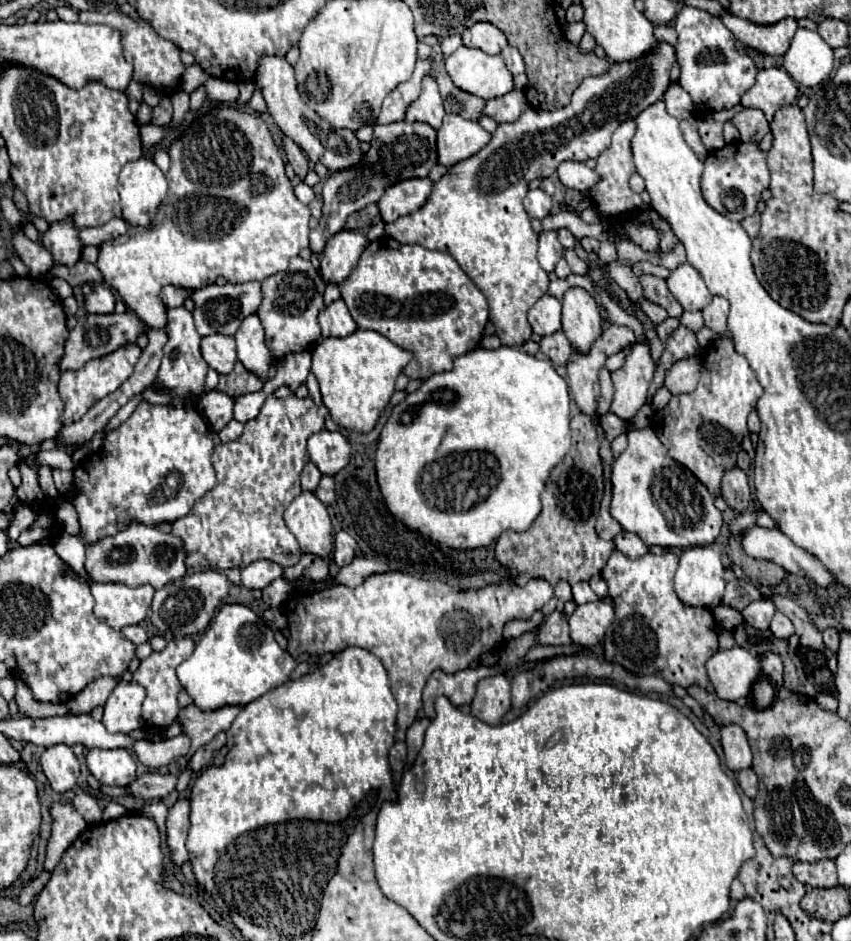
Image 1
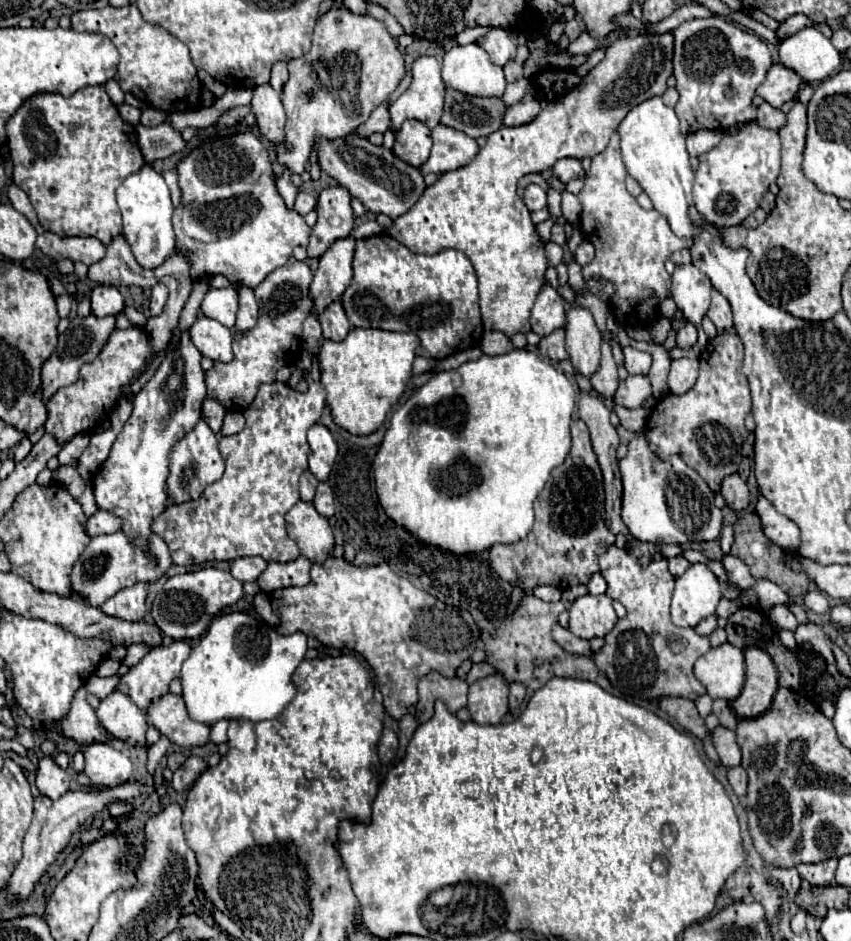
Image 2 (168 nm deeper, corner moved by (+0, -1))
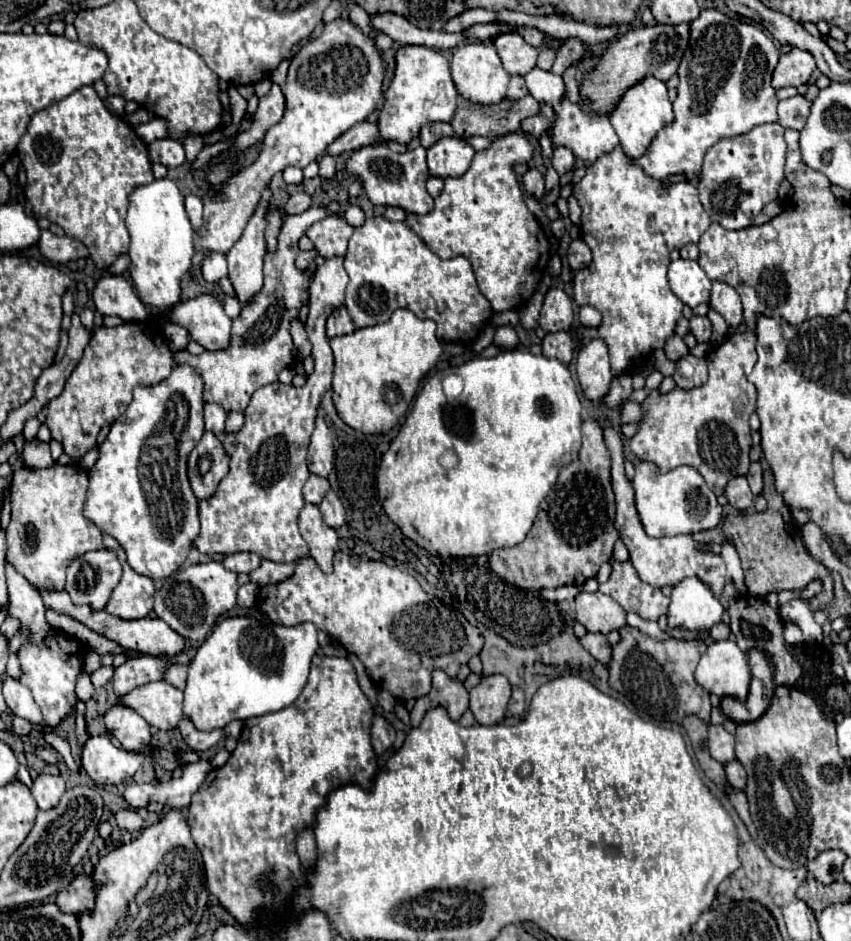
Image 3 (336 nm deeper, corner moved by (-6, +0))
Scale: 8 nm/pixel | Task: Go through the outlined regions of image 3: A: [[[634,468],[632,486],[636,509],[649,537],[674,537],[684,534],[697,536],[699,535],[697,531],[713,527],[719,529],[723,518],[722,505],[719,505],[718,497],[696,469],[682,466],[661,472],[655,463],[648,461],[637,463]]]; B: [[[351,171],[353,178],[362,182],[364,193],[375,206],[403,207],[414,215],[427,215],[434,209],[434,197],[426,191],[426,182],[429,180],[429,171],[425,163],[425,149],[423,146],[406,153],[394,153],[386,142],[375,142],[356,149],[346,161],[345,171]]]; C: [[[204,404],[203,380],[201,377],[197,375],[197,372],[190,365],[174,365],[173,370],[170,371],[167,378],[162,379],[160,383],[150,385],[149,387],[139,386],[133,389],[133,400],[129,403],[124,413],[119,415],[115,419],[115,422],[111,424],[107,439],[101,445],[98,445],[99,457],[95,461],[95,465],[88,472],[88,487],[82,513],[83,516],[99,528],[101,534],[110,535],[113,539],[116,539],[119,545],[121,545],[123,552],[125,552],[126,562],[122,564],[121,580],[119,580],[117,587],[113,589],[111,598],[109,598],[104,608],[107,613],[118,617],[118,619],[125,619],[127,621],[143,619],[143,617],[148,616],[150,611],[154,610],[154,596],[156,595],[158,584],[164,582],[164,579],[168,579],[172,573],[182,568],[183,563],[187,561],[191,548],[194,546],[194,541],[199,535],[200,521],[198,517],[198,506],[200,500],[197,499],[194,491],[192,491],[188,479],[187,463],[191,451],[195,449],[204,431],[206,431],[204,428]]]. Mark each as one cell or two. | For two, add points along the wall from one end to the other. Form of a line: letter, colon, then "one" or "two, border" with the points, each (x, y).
A: one
B: one
C: two, border (125, 563), (139, 574), (151, 578), (157, 584)

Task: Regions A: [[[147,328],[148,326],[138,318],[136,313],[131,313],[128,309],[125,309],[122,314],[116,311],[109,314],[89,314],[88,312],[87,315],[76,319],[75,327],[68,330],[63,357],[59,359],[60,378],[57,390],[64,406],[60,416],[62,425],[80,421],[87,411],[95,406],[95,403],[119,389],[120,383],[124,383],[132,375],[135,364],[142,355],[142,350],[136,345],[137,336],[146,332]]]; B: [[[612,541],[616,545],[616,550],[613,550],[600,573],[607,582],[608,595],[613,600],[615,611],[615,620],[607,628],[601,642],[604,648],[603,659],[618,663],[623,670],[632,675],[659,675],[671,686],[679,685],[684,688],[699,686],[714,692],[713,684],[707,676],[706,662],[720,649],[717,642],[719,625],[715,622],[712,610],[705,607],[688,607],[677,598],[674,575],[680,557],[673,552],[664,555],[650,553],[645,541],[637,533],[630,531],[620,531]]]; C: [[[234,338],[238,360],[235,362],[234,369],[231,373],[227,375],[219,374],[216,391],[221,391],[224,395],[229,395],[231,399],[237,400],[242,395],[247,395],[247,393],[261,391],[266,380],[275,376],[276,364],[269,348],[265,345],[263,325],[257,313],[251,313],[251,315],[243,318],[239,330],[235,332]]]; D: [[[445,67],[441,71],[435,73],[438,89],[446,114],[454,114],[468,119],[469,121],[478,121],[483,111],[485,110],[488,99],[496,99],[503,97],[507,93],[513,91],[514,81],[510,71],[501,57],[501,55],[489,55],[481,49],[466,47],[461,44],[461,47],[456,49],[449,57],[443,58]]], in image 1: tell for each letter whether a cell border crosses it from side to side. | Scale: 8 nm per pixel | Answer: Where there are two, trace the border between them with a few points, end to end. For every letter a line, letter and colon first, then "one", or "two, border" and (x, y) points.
A: two, border (135, 343), (123, 344), (102, 356), (91, 358), (76, 370), (64, 370), (60, 373)
B: two, border (616, 550), (620, 550), (631, 558), (638, 558), (647, 552), (649, 553)
C: two, border (238, 359), (251, 373), (255, 373), (265, 380)
D: two, border (443, 71), (447, 73), (454, 84), (486, 100)

